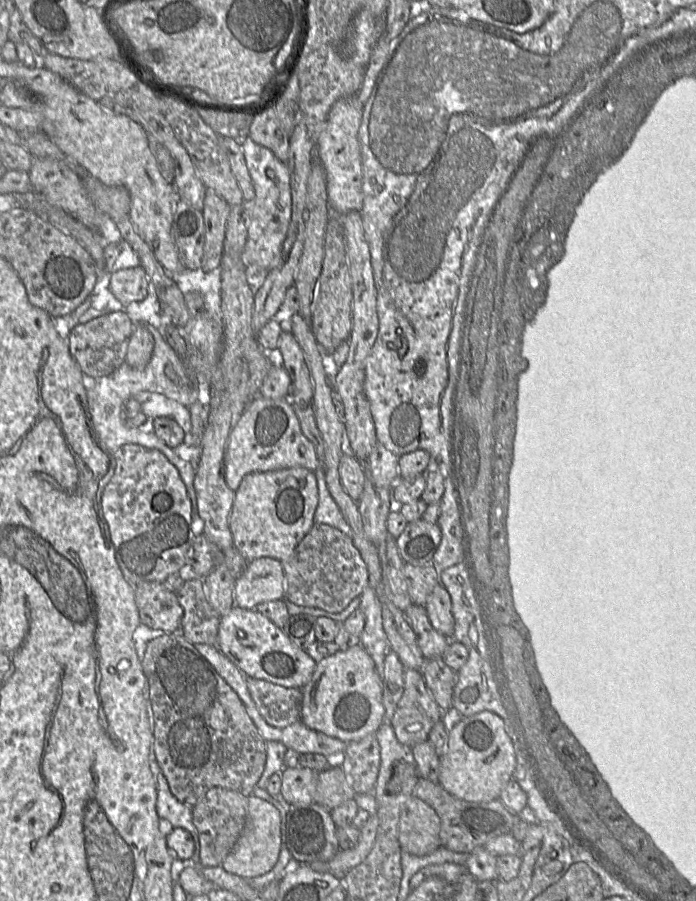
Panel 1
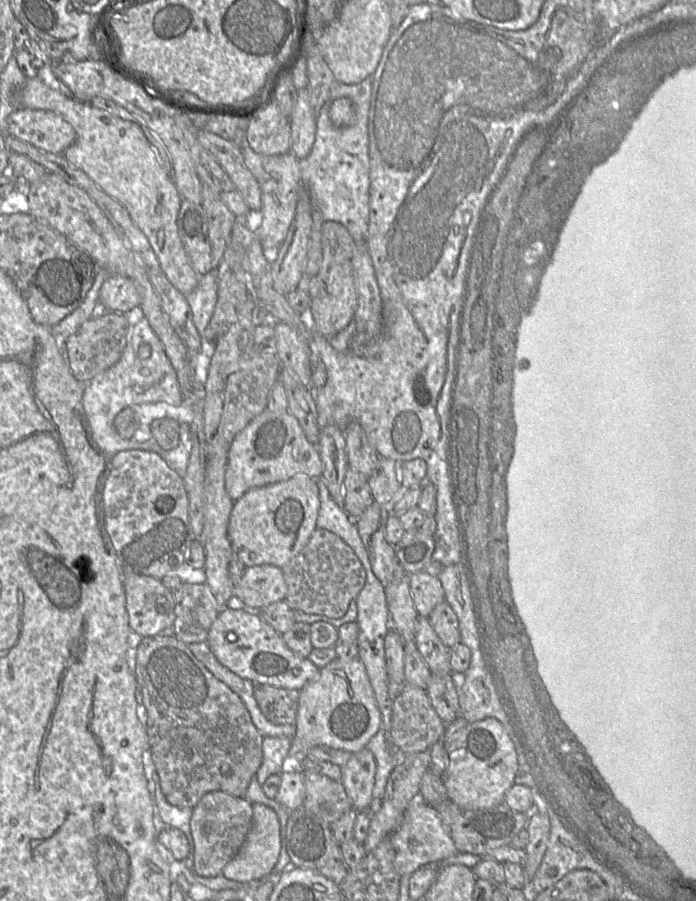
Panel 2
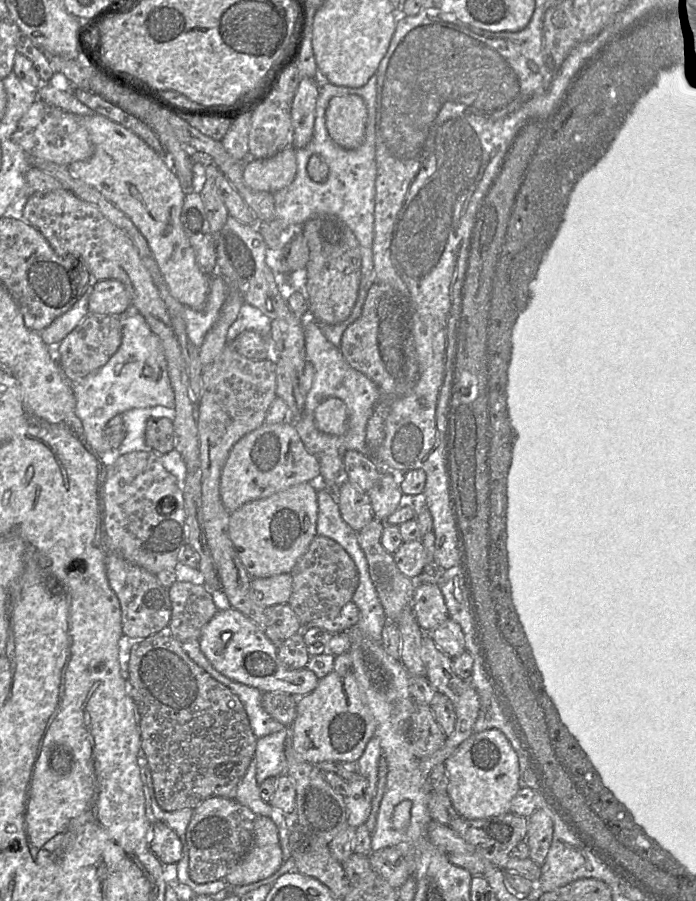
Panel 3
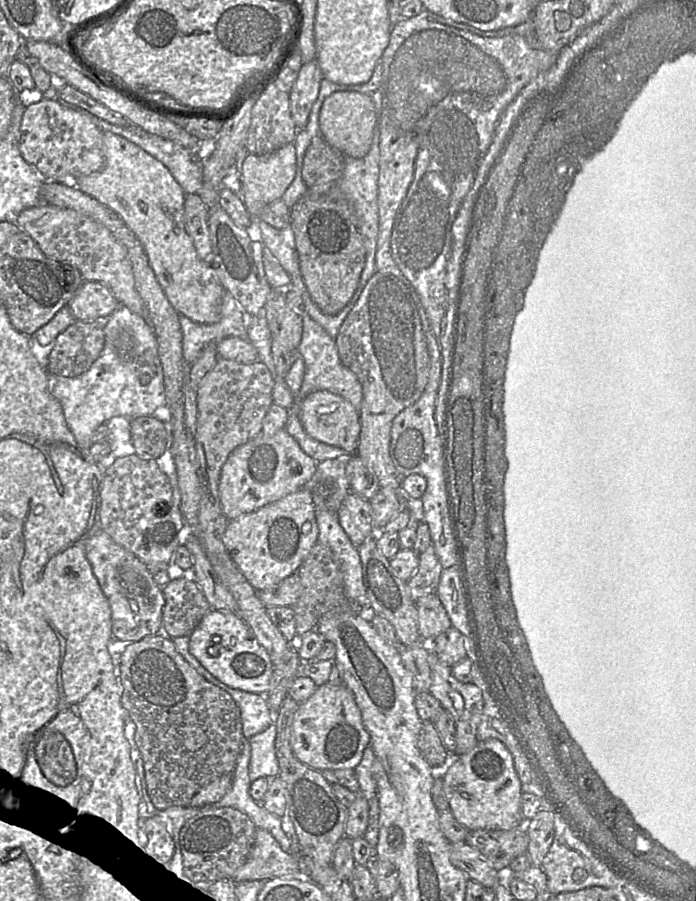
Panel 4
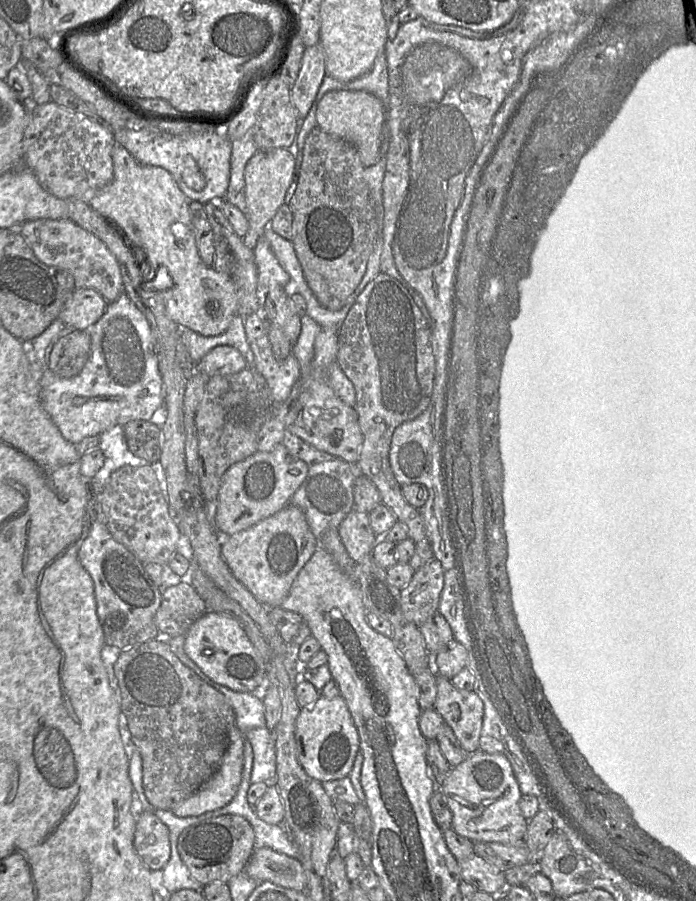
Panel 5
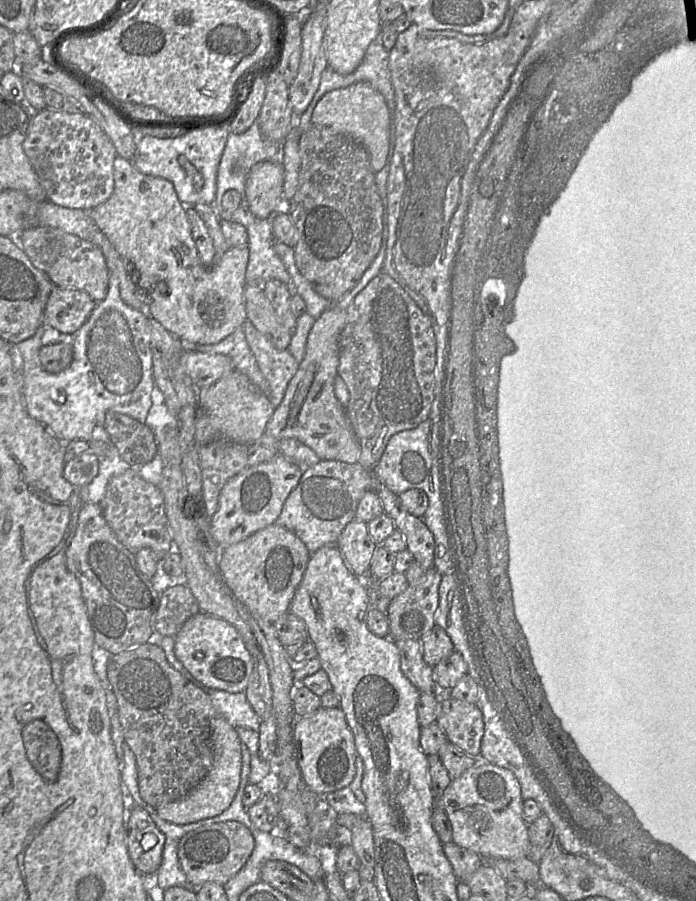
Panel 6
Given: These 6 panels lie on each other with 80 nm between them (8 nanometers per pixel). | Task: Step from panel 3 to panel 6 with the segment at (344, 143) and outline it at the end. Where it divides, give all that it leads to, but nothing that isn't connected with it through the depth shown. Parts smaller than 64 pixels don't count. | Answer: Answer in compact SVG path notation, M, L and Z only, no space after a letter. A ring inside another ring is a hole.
M358 82L325 93L315 106L312 123L342 133L360 143L368 153L374 172L384 166L389 147L389 111L382 94L369 83Z

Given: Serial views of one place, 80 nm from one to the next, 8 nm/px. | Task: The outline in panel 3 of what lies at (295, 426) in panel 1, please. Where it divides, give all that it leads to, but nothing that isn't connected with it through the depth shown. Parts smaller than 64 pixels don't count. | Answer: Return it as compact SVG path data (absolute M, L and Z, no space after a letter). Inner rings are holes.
M292 422L264 423L230 450L221 473L220 497L224 507L233 512L248 502L267 498L318 476L321 476L319 457L306 450Z

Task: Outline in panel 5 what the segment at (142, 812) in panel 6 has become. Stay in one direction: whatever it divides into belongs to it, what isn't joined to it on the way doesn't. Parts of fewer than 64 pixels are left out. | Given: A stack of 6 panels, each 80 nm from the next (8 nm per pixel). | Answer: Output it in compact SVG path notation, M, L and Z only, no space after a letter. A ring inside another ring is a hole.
M142 811L136 816L134 848L150 870L162 870L170 858L167 826L153 812Z

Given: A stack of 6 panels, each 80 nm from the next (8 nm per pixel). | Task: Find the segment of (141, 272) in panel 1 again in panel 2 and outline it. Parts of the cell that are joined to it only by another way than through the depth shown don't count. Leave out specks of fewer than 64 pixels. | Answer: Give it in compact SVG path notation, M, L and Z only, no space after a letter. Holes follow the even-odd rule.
M112 274L103 282L98 300L114 313L126 313L140 305L134 282L119 274Z

